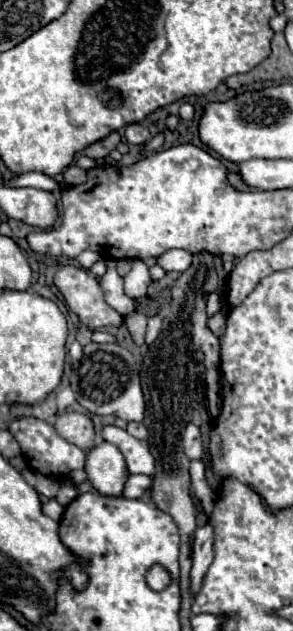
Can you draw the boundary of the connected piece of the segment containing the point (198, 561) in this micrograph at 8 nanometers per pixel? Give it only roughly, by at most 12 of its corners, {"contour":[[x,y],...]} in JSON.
{"contour":[[210,522],[194,534],[192,592],[198,592],[214,560],[214,528]]}

